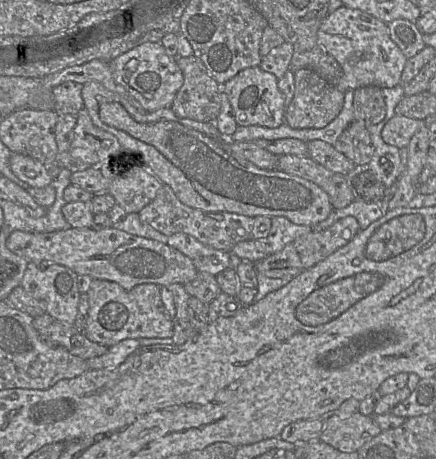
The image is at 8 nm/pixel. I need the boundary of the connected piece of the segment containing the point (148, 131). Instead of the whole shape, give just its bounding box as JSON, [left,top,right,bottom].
[81,81,334,226]

